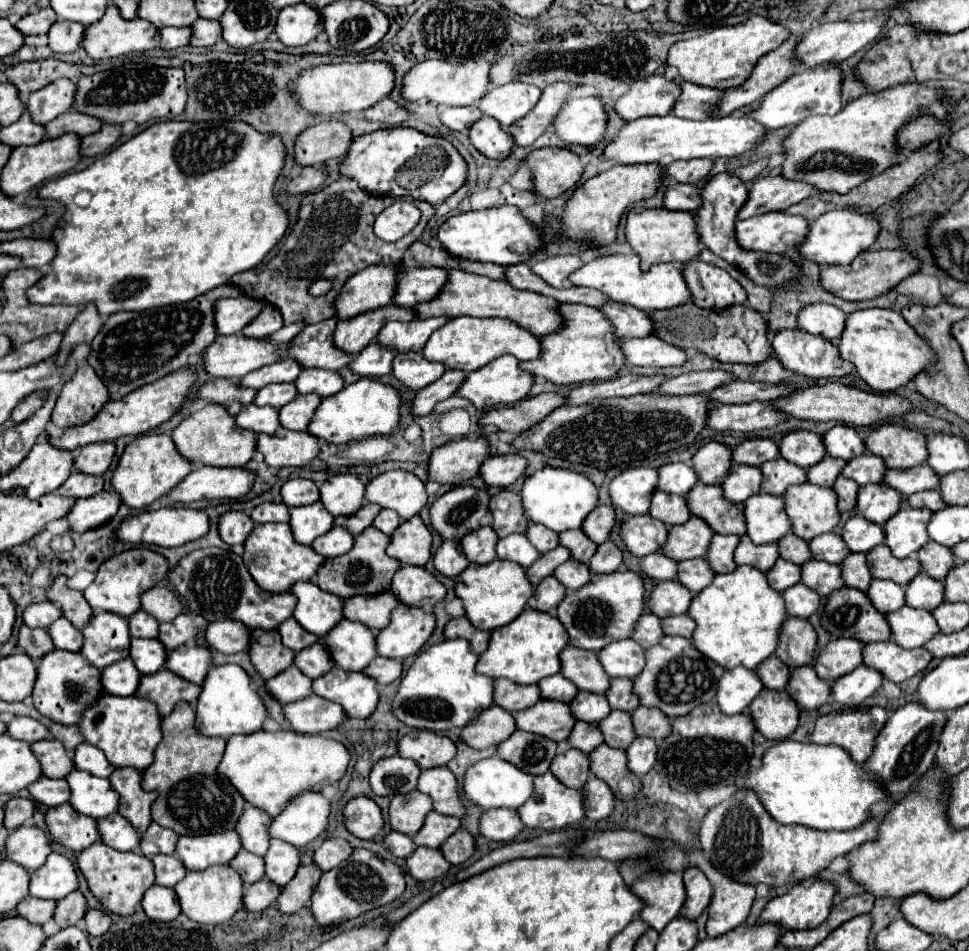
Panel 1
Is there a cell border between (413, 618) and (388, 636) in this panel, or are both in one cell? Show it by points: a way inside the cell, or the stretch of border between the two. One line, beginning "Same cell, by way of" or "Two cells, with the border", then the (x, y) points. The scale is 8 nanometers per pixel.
Same cell, by way of (405, 634)

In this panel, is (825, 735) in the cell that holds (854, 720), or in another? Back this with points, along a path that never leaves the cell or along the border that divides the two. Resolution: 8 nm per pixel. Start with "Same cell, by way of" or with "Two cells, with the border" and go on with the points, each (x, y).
Same cell, by way of (832, 725)

